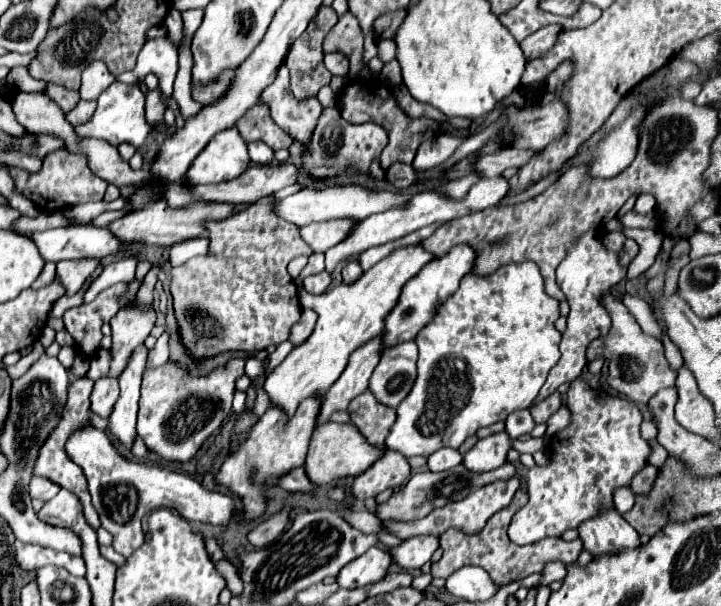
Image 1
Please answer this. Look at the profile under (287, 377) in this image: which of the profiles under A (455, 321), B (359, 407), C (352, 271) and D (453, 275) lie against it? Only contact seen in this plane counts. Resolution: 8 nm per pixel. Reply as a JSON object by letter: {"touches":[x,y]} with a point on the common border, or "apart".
{"A":"apart","B":"apart","C":{"touches":[354,281]},"D":{"touches":[401,292]}}

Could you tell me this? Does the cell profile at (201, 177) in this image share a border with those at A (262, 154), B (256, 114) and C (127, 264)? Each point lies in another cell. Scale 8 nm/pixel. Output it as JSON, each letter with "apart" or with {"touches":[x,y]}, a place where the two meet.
{"A":{"touches":[248,153]},"B":{"touches":[241,134]},"C":"apart"}

